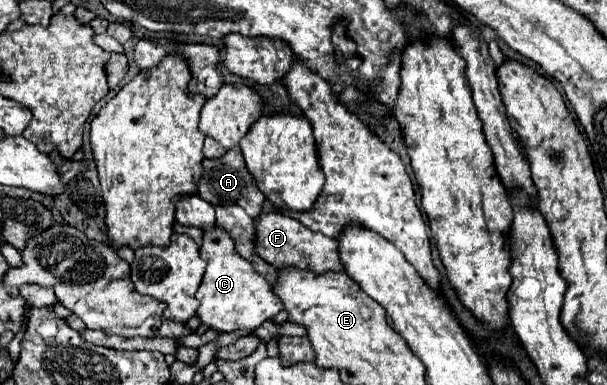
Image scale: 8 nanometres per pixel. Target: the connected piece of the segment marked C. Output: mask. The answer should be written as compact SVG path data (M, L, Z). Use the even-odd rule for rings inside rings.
M222 228L204 230L204 242L200 246L200 256L206 260L206 272L202 284L196 292L200 308L196 312L198 320L216 332L250 330L254 332L264 320L274 318L282 310L282 300L272 292L272 286L264 276L260 276L236 250L234 242Z

